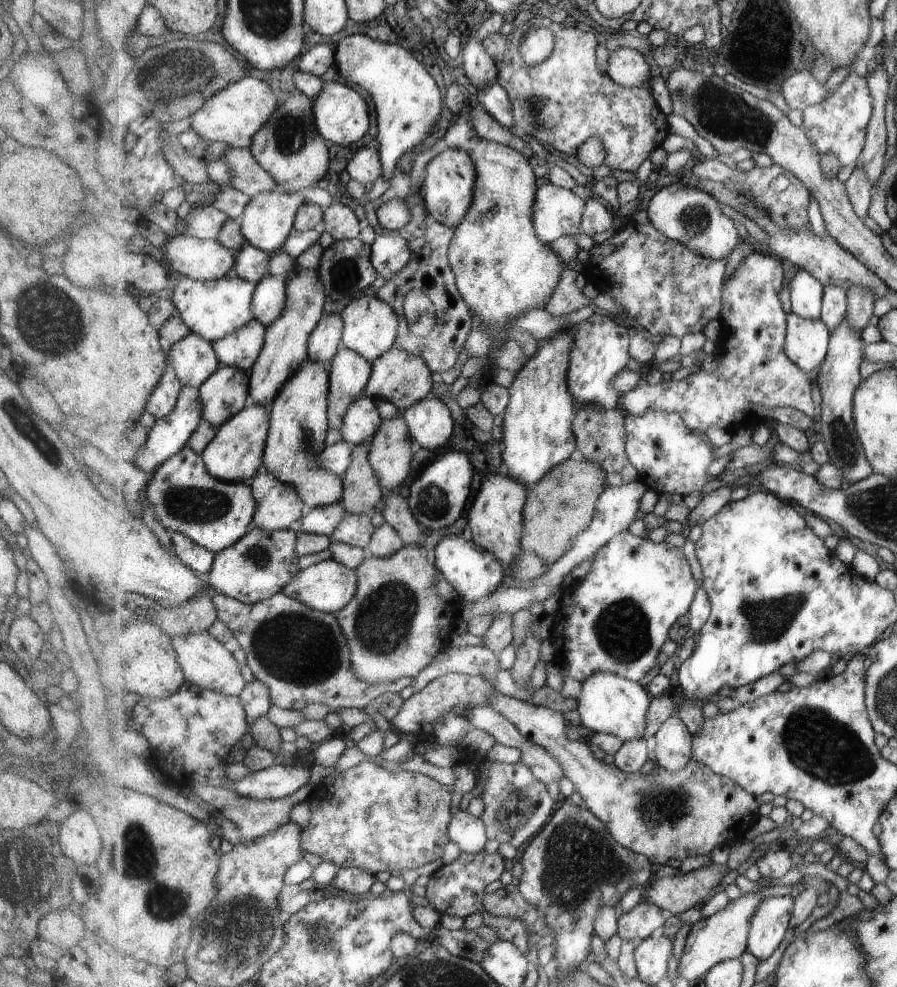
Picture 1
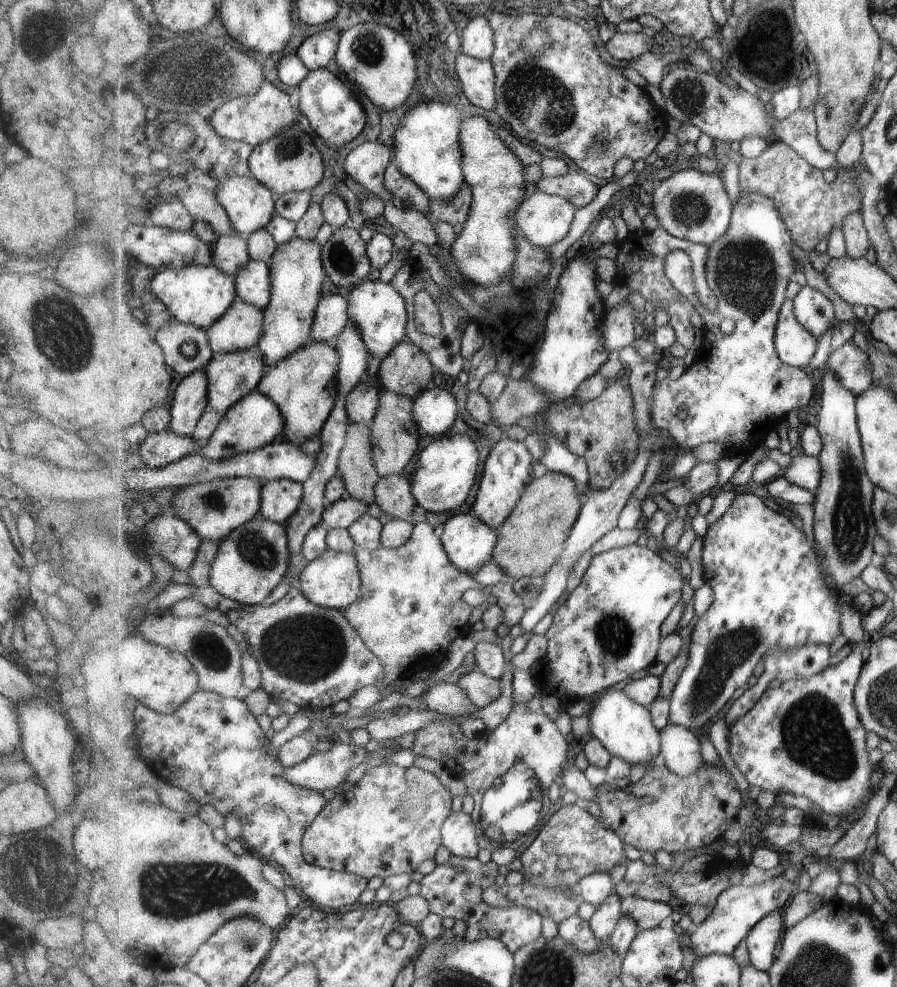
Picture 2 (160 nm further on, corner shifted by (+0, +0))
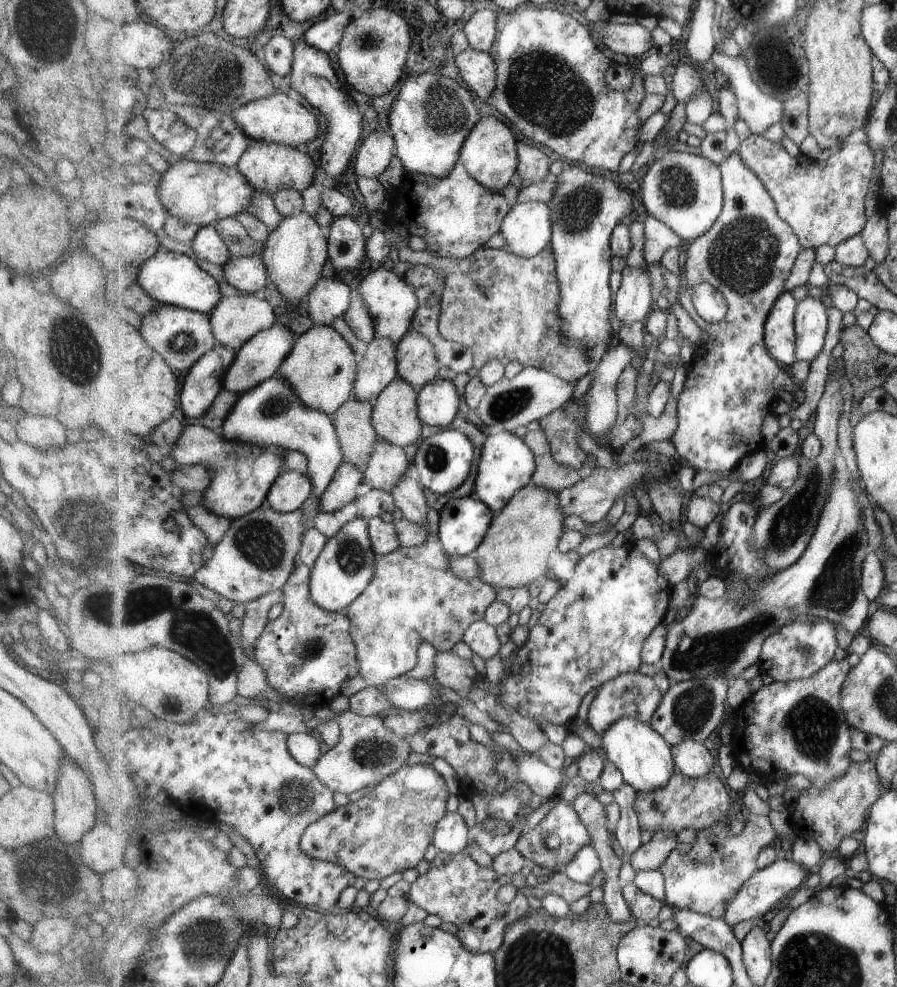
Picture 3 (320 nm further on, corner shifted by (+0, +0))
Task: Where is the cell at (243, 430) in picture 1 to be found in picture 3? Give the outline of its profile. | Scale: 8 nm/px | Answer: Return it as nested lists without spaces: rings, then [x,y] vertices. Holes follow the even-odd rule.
[[[277,375],[264,380],[238,398],[225,423],[223,434],[226,439],[236,443],[281,447],[285,451],[297,450],[303,453],[308,461],[308,474],[315,497],[321,497],[330,487],[337,471],[347,460],[333,418],[310,407],[296,395],[295,389],[288,382]]]

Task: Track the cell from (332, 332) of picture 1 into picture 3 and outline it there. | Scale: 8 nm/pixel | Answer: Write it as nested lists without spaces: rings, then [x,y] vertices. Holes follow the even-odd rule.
[[[336,275],[319,279],[306,299],[316,324],[333,324],[333,320],[339,316],[343,319],[350,303],[351,290]]]

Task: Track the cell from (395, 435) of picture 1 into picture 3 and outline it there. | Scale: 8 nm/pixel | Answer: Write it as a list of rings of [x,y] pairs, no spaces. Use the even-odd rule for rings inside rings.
[[[397,377],[374,402],[372,420],[379,439],[400,447],[421,438],[423,421],[419,418],[418,390]]]

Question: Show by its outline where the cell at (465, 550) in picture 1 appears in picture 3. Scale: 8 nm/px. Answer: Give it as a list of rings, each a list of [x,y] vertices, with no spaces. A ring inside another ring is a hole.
[[[473,494],[452,498],[440,512],[437,533],[449,555],[471,555],[486,538],[495,513]]]

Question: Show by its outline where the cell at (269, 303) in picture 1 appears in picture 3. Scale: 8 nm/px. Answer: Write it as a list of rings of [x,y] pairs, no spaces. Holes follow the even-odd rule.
[[[231,257],[228,263],[221,267],[224,273],[224,281],[227,284],[255,294],[258,290],[263,290],[270,277],[266,270],[266,264],[257,258]]]

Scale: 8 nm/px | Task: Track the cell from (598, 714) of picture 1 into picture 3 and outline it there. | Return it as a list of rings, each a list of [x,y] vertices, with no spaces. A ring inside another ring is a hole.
[[[623,717],[607,729],[602,739],[603,755],[619,768],[625,783],[637,793],[665,788],[677,773],[672,746],[648,722],[635,717]]]

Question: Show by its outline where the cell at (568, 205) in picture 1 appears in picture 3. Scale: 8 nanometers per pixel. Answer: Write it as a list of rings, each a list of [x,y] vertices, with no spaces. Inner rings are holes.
[[[540,201],[517,203],[502,221],[501,234],[506,242],[503,250],[511,253],[514,258],[523,257],[526,259],[534,257],[551,244],[553,227],[553,212],[550,209],[550,204]]]

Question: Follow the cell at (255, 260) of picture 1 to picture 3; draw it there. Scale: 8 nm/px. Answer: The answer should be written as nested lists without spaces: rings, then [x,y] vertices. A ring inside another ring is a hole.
[[[214,225],[203,227],[192,242],[194,254],[199,259],[225,266],[232,257],[226,241]]]

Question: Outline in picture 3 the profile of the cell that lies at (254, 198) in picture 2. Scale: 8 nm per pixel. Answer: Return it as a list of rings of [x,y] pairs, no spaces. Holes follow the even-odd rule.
[[[183,159],[170,165],[169,170],[162,175],[158,188],[162,203],[170,215],[203,227],[215,226],[221,219],[235,217],[246,211],[253,200],[252,196],[255,196],[255,191],[257,191],[237,167],[223,166],[217,163],[200,163],[189,159]]]

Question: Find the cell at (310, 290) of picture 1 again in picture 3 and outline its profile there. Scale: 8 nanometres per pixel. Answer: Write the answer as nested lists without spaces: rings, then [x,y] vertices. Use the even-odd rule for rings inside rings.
[[[305,210],[293,216],[283,217],[278,226],[269,231],[262,261],[266,264],[268,276],[277,285],[279,292],[295,308],[307,299],[319,279],[323,278],[325,264],[329,262],[327,235],[327,229]]]

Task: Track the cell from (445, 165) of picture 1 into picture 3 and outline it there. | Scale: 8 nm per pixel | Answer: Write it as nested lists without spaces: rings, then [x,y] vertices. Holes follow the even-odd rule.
[[[427,70],[407,77],[392,101],[388,119],[396,142],[396,155],[411,173],[442,177],[449,175],[460,160],[463,143],[484,116],[473,102],[471,92],[439,72]]]

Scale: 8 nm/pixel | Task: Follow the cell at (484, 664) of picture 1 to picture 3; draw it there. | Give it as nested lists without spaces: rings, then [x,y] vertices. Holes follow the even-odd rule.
[[[486,619],[471,623],[464,635],[464,641],[474,654],[484,660],[491,658],[493,654],[497,654],[502,645],[496,626],[487,622]]]

